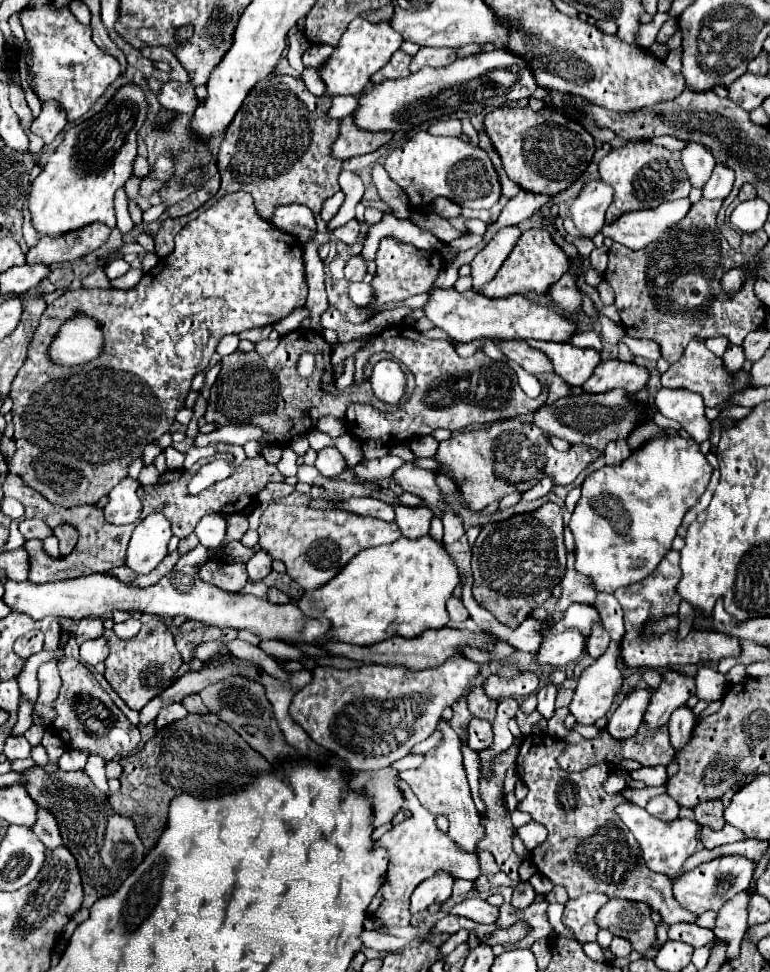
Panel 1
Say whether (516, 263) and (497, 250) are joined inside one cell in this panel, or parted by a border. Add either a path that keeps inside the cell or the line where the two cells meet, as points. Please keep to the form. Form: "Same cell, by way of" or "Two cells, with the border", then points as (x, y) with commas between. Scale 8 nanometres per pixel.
Two cells, with the border (481, 292), (482, 287), (492, 282), (496, 273), (498, 273), (500, 267), (502, 267), (508, 255), (516, 246), (521, 233)

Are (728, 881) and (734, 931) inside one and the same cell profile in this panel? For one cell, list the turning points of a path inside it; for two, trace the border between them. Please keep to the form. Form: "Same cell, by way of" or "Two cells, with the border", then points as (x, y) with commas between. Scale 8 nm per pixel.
Two cells, with the border (717, 912), (722, 909), (723, 904), (731, 901), (742, 891), (752, 889)

